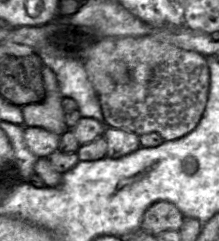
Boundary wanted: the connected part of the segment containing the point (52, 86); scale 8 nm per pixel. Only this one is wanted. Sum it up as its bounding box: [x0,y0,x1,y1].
[21,66,67,135]

